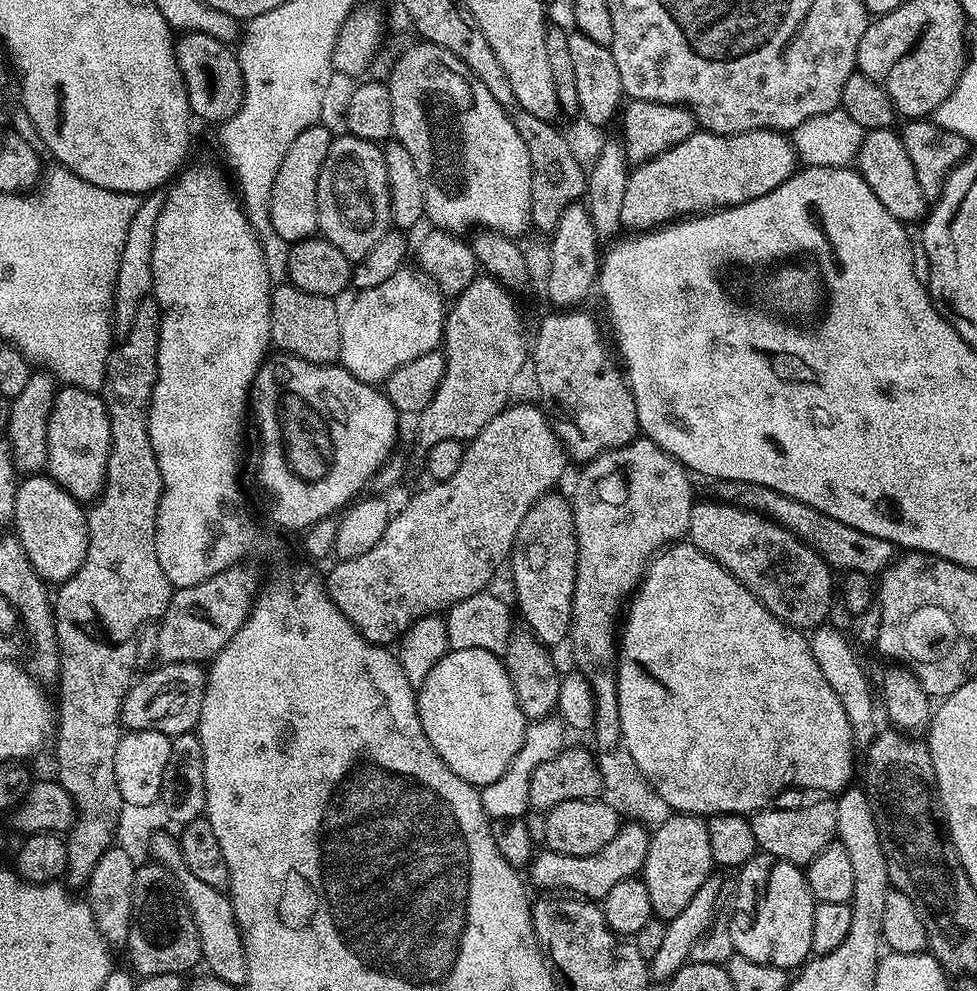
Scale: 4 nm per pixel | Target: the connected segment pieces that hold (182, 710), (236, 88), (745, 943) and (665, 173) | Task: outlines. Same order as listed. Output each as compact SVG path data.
M190 662L161 663L159 667L148 670L153 672L146 673L141 680L139 677L129 688L120 711L121 725L134 732L158 730L171 737L193 731L200 723L206 679L205 669L200 664Z
M185 32L176 40L176 61L178 70L182 70L193 117L223 122L238 114L244 97L244 79L236 52L229 45L210 38L210 34Z
M757 854L739 869L737 876L740 877L736 880L736 901L732 904L732 916L727 917L733 949L750 958L750 962L762 962L785 970L799 969L812 956L814 910L818 903L812 896L807 875L790 862Z
M697 130L693 136L688 136L682 142L678 142L678 146L674 146L654 158L650 158L645 164L635 165L635 167L629 171L628 181L626 182L626 194L622 201L622 225L625 229L632 228L628 230L631 230L633 233L646 232L653 228L659 228L662 224L671 224L673 220L698 216L706 212L719 212L722 208L733 208L739 204L745 204L747 200L762 198L762 194L770 194L770 190L782 186L782 182L786 182L786 178L793 176L797 170L798 157L796 155L795 146L785 133L771 132L770 130L750 130L742 134L723 136L722 134Z

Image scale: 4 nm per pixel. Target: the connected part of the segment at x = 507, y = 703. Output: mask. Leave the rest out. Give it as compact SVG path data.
M484 649L448 650L437 664L429 670L429 674L419 686L416 694L416 709L422 722L422 730L426 730L426 738L430 738L430 746L434 746L434 750L440 755L442 762L446 762L446 766L450 766L450 770L454 770L454 774L458 774L458 778L462 778L467 784L483 786L502 778L502 774L512 765L514 758L520 753L520 747L524 744L526 721L522 710L518 710L518 698L514 698L510 674L504 669L504 661L499 655L488 653Z

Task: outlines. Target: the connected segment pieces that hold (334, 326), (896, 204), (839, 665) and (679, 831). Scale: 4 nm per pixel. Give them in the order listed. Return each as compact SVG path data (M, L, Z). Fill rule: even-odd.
M277 285L271 296L272 344L279 351L312 361L315 364L335 363L340 357L341 311L331 297L298 290L292 285Z
M874 128L865 131L861 148L854 161L857 172L864 181L878 194L878 202L894 214L894 218L905 225L923 221L930 211L930 202L922 194L922 186L918 186L918 177L914 175L914 162L910 162L910 154L906 154L901 133L892 128Z
M821 626L811 629L808 636L808 649L814 654L814 662L818 662L818 670L830 685L830 690L838 694L838 702L842 702L842 710L846 710L846 718L852 727L852 742L857 749L867 749L873 738L876 737L878 725L876 725L876 712L878 716L878 704L872 701L872 688L868 685L868 676L856 657L857 649L850 639L847 631L839 632L836 628Z
M672 814L669 817L669 820L664 820L657 826L656 832L654 828L649 835L646 862L642 869L642 879L646 891L650 893L652 915L655 919L665 922L678 918L678 914L682 914L682 909L689 904L690 898L694 898L694 893L701 888L702 882L706 882L714 872L707 823L699 816L687 814Z

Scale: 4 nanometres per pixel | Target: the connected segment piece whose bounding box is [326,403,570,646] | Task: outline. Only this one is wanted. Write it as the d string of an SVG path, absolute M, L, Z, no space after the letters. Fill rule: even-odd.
M513 403L511 406L503 408L498 414L494 414L494 418L490 418L490 422L486 422L486 426L482 426L482 430L476 437L467 441L462 454L462 466L458 466L454 478L429 483L429 488L422 489L417 496L412 496L405 502L404 509L397 516L395 513L389 519L386 534L382 534L382 542L378 542L378 546L374 546L374 550L370 550L367 554L362 554L358 558L340 560L329 570L328 580L326 579L328 596L334 602L334 606L338 606L338 610L342 610L342 614L372 644L391 645L391 640L394 640L394 642L399 641L407 629L421 617L443 613L445 610L450 609L453 604L462 602L464 598L485 591L490 585L488 583L491 582L492 575L499 570L500 563L503 560L505 563L511 557L520 523L530 510L530 506L544 493L553 491L557 487L556 483L563 478L564 471L567 470L568 464L570 465L570 457L560 439L554 434L552 423L548 421L543 407L537 406L535 403L533 403L534 405L515 404Z

